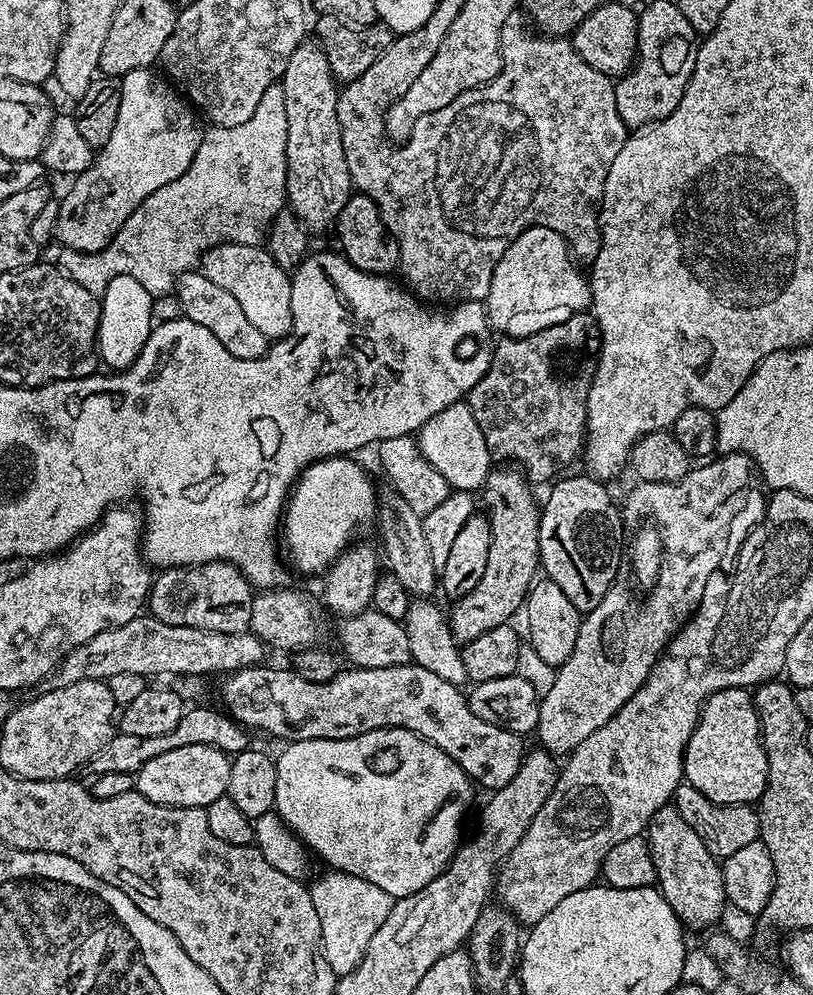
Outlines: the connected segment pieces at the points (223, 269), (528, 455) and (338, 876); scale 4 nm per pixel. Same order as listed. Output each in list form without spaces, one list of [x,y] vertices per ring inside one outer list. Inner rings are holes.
[[[219,244],[202,257],[202,271],[210,282],[222,286],[242,306],[246,319],[250,321],[269,341],[275,342],[281,336],[293,331],[292,277],[273,258],[271,251],[260,244]]]
[[[581,314],[566,318],[566,322],[546,330],[538,330],[538,334],[504,338],[501,341],[496,349],[491,349],[486,374],[478,386],[470,389],[466,402],[478,426],[482,426],[482,438],[486,438],[493,461],[515,461],[529,481],[547,485],[565,471],[563,468],[575,456],[577,459],[581,455],[586,443],[588,395],[592,376],[596,372],[596,359],[600,356],[600,328],[595,316]]]
[[[335,870],[325,873],[310,884],[310,891],[314,910],[318,910],[318,922],[322,922],[326,962],[330,962],[330,970],[334,970],[339,978],[353,972],[358,962],[362,962],[366,946],[370,946],[370,938],[374,938],[378,926],[382,926],[382,922],[386,922],[386,914],[390,914],[394,897],[374,886],[374,882],[366,882],[366,878]]]

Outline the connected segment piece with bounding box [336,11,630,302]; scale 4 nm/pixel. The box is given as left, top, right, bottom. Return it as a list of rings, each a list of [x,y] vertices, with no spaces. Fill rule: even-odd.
[[[519,11],[512,12],[506,26],[502,26],[502,34],[500,35],[500,73],[490,83],[458,94],[458,98],[454,98],[454,102],[450,102],[450,106],[420,118],[407,139],[391,148],[390,164],[368,164],[368,118],[376,108],[376,104],[374,104],[374,82],[380,82],[381,88],[389,90],[392,96],[396,98],[409,90],[416,77],[414,67],[412,68],[412,44],[408,41],[411,39],[404,34],[397,35],[391,46],[386,50],[386,54],[382,54],[382,58],[378,58],[378,62],[374,62],[374,66],[370,66],[370,70],[366,70],[366,74],[347,81],[339,89],[336,97],[338,102],[338,126],[342,130],[342,150],[346,153],[346,165],[350,172],[353,189],[361,196],[369,196],[374,202],[374,206],[378,206],[378,210],[382,214],[382,222],[388,228],[390,235],[400,243],[399,275],[404,275],[405,281],[403,280],[403,283],[421,301],[483,301],[486,296],[488,277],[494,270],[494,266],[498,266],[502,254],[506,254],[510,242],[517,232],[522,232],[526,228],[533,228],[535,224],[541,224],[558,234],[562,234],[562,238],[572,250],[573,257],[584,262],[591,262],[594,258],[598,258],[598,250],[600,249],[600,203],[606,186],[606,174],[610,170],[614,158],[618,155],[618,150],[622,150],[622,146],[628,140],[630,130],[624,125],[618,114],[616,86],[613,77],[607,76],[583,61],[576,53],[571,39],[546,36],[544,44],[542,42],[528,42],[530,38],[535,38],[536,35],[537,33],[529,27],[525,17]],[[520,36],[524,38],[524,44],[526,44],[526,50],[522,50],[522,52],[520,52]],[[540,48],[550,52],[550,58],[544,58],[544,66],[540,64],[540,58],[538,58]]]

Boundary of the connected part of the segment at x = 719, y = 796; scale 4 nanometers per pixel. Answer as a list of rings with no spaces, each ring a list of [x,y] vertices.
[[[749,689],[718,690],[704,703],[694,734],[690,734],[690,742],[684,747],[684,780],[706,794],[706,798],[715,804],[755,805],[759,801],[768,785],[768,759],[760,738],[760,719],[756,713],[754,696]]]

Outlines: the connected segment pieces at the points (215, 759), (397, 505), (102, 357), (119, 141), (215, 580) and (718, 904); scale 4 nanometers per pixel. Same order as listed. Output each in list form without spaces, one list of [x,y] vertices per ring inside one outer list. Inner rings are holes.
[[[178,746],[178,750],[166,750],[166,754],[158,754],[158,758],[150,758],[146,766],[135,773],[134,788],[141,792],[150,802],[164,804],[168,808],[207,808],[214,798],[222,798],[228,791],[230,782],[229,753],[218,750],[214,746]]]
[[[388,490],[378,500],[378,528],[380,524],[380,544],[382,556],[388,559],[387,571],[392,572],[406,586],[409,594],[416,598],[428,598],[438,588],[438,570],[434,558],[430,558],[430,542],[426,542],[424,522],[412,507],[402,498],[402,494]]]
[[[130,274],[110,278],[106,290],[99,297],[100,321],[96,335],[98,360],[103,367],[105,364],[105,369],[123,370],[129,368],[138,358],[142,346],[146,346],[146,338],[150,338],[154,327],[153,299],[146,286],[142,286],[138,278],[130,278]]]
[[[139,68],[119,77],[122,106],[118,106],[118,122],[114,122],[110,142],[98,149],[92,164],[73,179],[76,181],[72,189],[60,200],[55,239],[61,240],[59,243],[63,247],[75,252],[102,251],[114,238],[114,234],[122,230],[126,218],[130,218],[130,214],[134,214],[134,210],[138,210],[138,206],[142,206],[142,202],[146,202],[154,190],[166,186],[174,178],[182,178],[182,174],[190,170],[190,162],[194,162],[194,154],[198,154],[202,135],[201,121],[186,103],[185,97],[157,72],[152,68]]]
[[[226,560],[196,564],[193,568],[165,568],[152,581],[146,608],[170,626],[218,630],[222,634],[247,632],[254,589],[248,579]]]
[[[665,806],[656,811],[648,823],[646,839],[654,862],[656,884],[681,924],[689,929],[711,929],[715,925],[712,923],[726,909],[726,886],[721,861],[712,856],[710,850],[706,850],[706,842],[698,838],[698,834],[686,823],[686,818],[682,818],[674,806]]]

